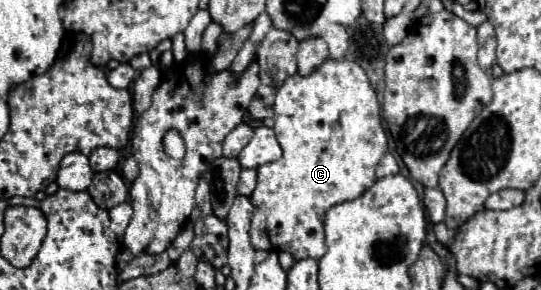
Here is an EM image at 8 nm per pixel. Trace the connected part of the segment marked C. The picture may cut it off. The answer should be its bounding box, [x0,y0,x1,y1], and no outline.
[250,59,392,259]

